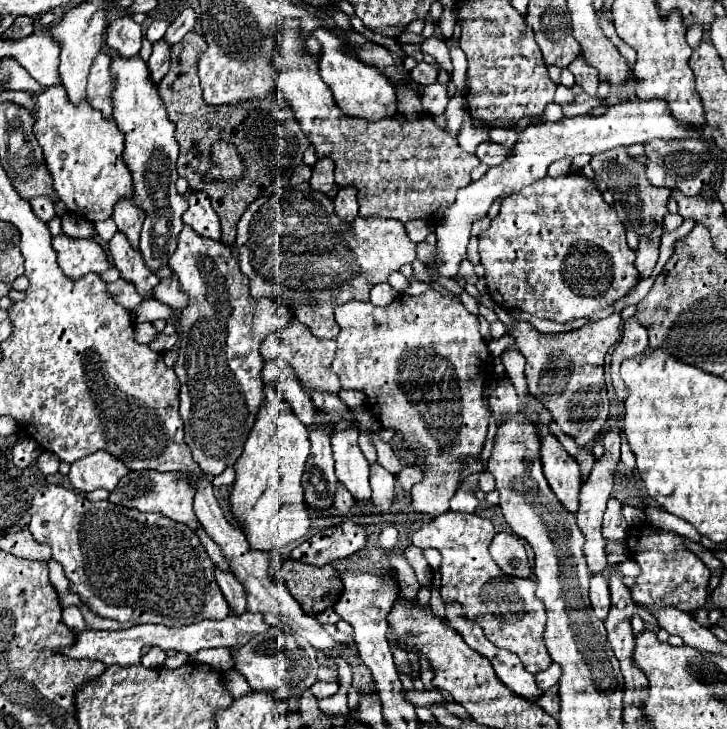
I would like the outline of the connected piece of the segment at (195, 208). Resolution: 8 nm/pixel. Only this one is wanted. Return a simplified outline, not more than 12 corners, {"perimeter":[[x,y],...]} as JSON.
{"perimeter":[[189,192],[183,222],[219,240],[219,216],[205,192]]}

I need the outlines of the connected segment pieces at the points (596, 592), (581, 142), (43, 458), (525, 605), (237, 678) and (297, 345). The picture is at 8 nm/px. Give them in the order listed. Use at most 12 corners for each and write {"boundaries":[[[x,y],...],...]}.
{"boundaries":[[[591,574],[589,598],[595,616],[605,620],[611,606],[607,578]],[[661,98],[527,126],[509,162],[457,192],[435,228],[457,276],[473,220],[563,156],[695,138]],[[49,452],[39,456],[39,470],[55,474],[59,470],[59,458]],[[447,512],[413,534],[437,548],[439,592],[531,674],[551,666],[535,580],[487,550],[487,518]],[[225,672],[223,684],[233,698],[251,692],[243,674]],[[291,318],[263,340],[265,360],[283,358],[305,390],[337,392],[335,340]]]}

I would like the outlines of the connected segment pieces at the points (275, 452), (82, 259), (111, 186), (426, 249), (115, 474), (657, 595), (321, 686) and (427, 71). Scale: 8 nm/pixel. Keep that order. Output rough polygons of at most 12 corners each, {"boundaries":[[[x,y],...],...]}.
{"boundaries":[[[267,382],[231,508],[267,552],[311,528],[305,424]],[[53,238],[57,262],[69,278],[109,268],[95,240]],[[63,84],[31,98],[55,192],[91,222],[133,194],[123,132]],[[435,234],[417,244],[417,258],[423,264],[435,256]],[[99,450],[71,464],[79,492],[111,492],[129,470]],[[667,530],[631,532],[635,604],[705,606],[711,572]],[[315,682],[311,692],[321,700],[337,694],[339,684]],[[419,62],[411,80],[427,86],[437,82],[437,68]]]}

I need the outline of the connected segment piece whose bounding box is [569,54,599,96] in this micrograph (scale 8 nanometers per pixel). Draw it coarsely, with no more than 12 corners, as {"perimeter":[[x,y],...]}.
{"perimeter":[[571,62],[575,82],[589,96],[597,94],[599,72],[583,62]]}

